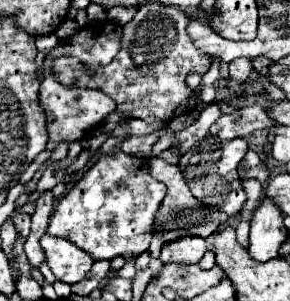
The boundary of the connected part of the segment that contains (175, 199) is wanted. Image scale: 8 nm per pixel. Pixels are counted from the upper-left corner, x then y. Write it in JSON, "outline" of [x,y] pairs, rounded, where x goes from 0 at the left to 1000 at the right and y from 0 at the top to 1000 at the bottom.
{"outline":[[[528,522],[514,535],[514,568],[521,568],[521,581],[541,601],[562,601],[576,615],[576,648],[569,648],[569,661],[562,661],[562,674],[555,674],[541,714],[534,714],[534,741],[528,741],[528,761],[534,767],[548,767],[548,761],[569,767],[569,781],[562,781],[569,801],[617,794],[617,787],[638,787],[638,781],[721,787],[755,754],[755,741],[776,741],[783,734],[783,714],[776,708],[734,701],[734,694],[707,688],[693,668],[679,668],[659,648],[659,635],[652,635],[652,621],[645,621],[645,608],[638,608],[638,595],[631,595],[631,581],[624,581],[624,568],[617,568],[610,548],[583,548],[562,528]]]}

